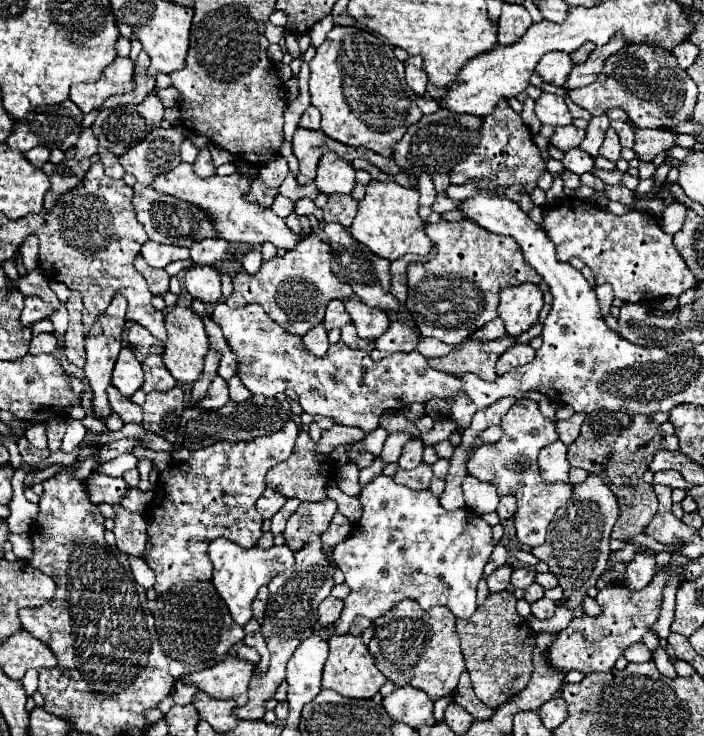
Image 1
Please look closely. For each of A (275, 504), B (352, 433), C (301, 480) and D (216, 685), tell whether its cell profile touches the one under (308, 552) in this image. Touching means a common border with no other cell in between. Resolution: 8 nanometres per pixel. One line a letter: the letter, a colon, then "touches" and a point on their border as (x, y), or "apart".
A: apart
B: apart
C: apart
D: touches (247, 689)

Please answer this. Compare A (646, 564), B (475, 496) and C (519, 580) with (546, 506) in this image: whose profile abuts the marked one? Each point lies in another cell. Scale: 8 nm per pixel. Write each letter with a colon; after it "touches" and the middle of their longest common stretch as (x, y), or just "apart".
A: apart
B: touches (486, 480)
C: apart

